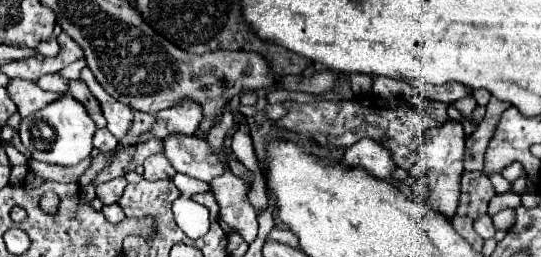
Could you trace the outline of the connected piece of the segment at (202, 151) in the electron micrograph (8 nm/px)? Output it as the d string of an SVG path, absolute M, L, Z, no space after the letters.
M193 135L167 137L163 141L163 153L167 155L175 171L205 183L211 183L215 177L227 171L227 165L219 159L219 155L215 155L215 151L203 139L197 139Z

